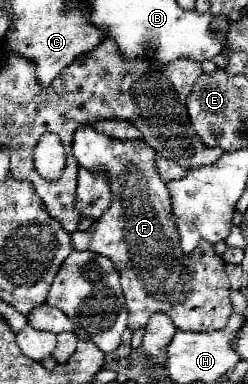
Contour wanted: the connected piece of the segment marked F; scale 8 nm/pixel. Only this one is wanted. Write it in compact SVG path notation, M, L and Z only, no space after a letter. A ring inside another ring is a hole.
M86 126L74 134L72 152L82 168L104 176L112 192L110 208L90 226L86 238L83 231L70 236L72 248L96 252L114 262L126 298L128 328L146 328L150 316L162 312L172 318L178 330L224 330L232 314L228 296L230 282L224 272L226 264L210 242L202 240L190 254L180 248L176 224L172 222L172 206L168 202L168 188L158 174L154 150L146 142L116 142L104 138L96 134L94 128Z

